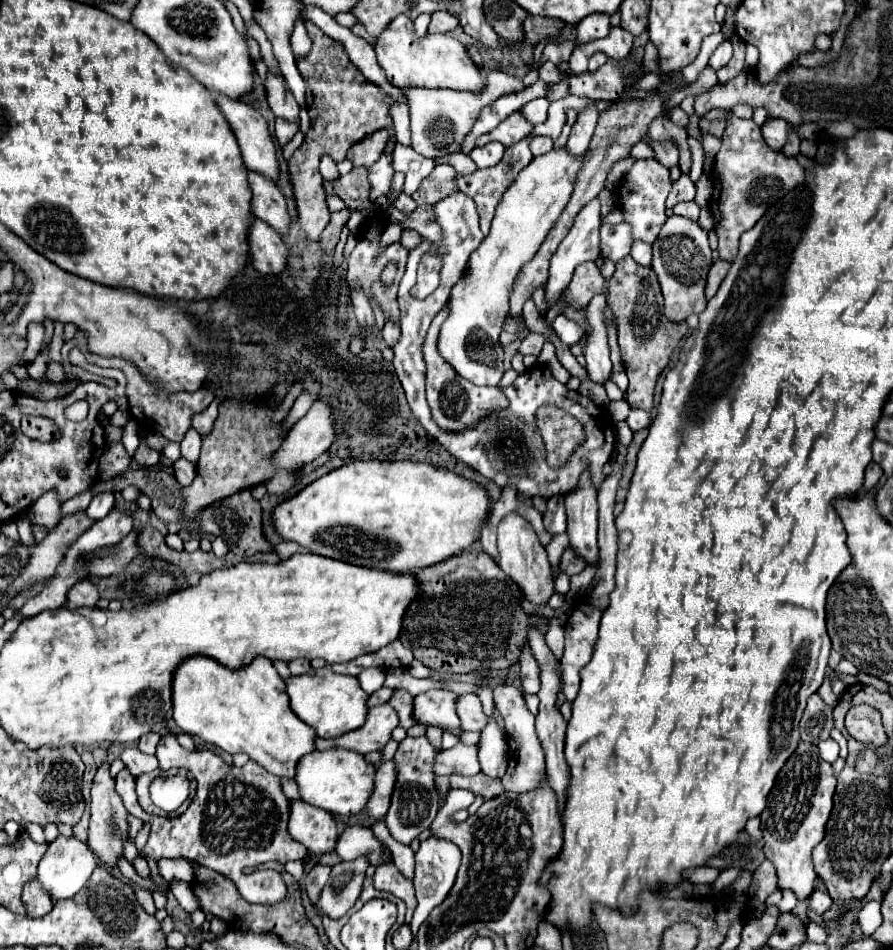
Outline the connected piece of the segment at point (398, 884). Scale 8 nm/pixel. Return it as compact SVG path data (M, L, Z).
M385 863L381 867L377 867L375 871L375 887L381 889L381 891L389 891L393 893L395 897L403 899L407 903L407 915L405 915L405 921L409 923L411 921L411 915L413 915L413 909L417 905L415 901L415 889L413 889L413 881L407 879L393 863Z

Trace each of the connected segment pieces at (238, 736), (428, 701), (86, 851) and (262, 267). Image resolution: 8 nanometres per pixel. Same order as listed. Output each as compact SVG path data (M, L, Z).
M205 655L187 657L187 661L183 661L173 673L173 719L185 733L201 737L203 741L213 743L227 753L247 751L253 761L257 761L277 777L293 779L297 759L315 749L315 731L291 711L285 683L267 657L255 657L241 669L227 669L225 665Z
M433 689L421 693L413 701L413 721L423 727L441 727L455 729L459 727L459 717L455 713L455 693Z
M59 835L55 841L49 843L47 847L47 853L43 855L41 863L39 863L39 869L37 869L37 879L41 883L41 887L57 901L57 899L69 899L73 897L85 883L87 879L91 877L93 869L97 867L97 861L95 861L95 855L93 851L87 847L85 841L77 839L77 837L65 837L65 835Z
M255 217L247 241L251 249L249 259L257 271L265 275L277 275L285 269L287 247L281 241L281 235L271 225L265 225L265 221Z

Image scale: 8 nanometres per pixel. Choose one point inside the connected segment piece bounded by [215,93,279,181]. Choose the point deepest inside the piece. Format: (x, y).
(250, 129)

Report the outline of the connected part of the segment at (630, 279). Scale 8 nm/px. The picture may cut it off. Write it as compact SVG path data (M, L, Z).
M631 255L615 263L607 305L617 317L619 347L625 363L625 373L629 377L627 403L637 409L651 409L657 379L669 365L671 353L677 349L687 329L681 329L675 323L667 321L667 317L663 317L661 285L657 285L657 275L653 273L653 267L637 265Z

